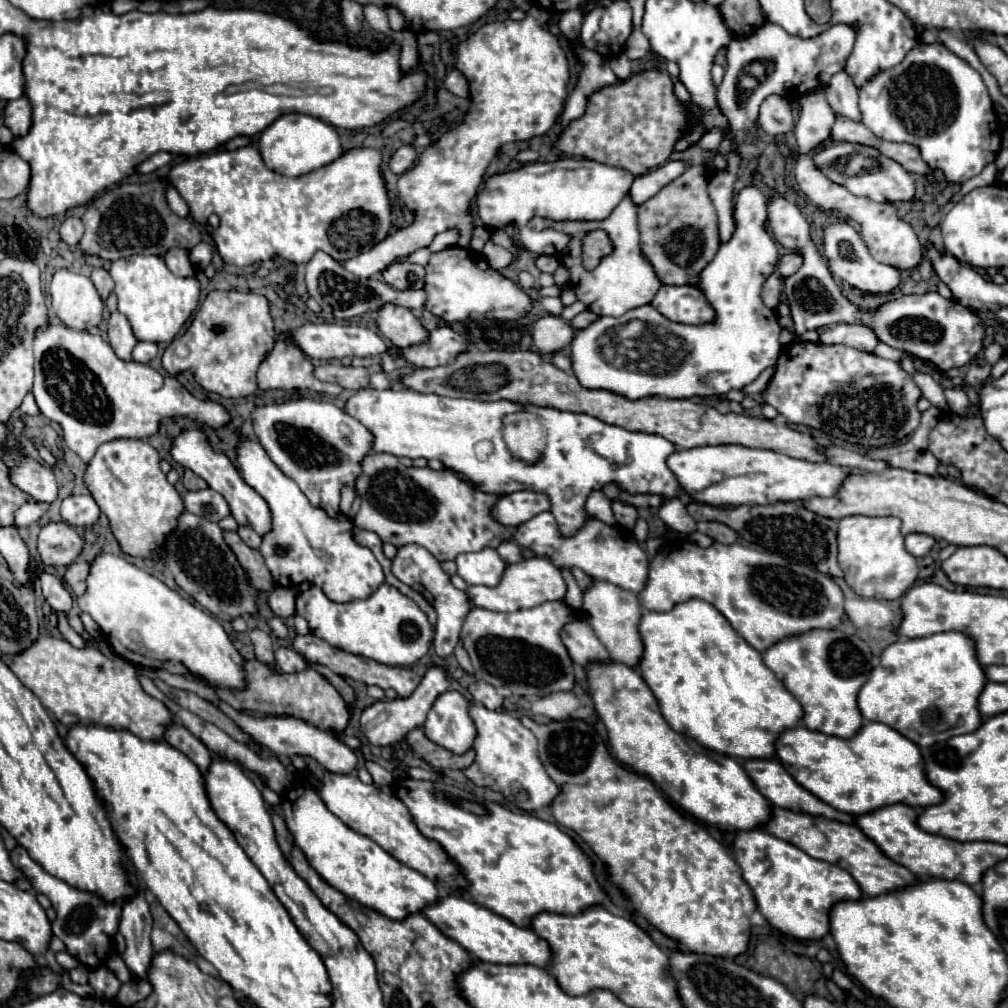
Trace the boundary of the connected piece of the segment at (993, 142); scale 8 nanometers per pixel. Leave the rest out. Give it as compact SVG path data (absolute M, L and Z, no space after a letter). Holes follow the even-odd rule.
M919 43L915 49L911 49L911 51L907 53L907 57L905 57L899 65L895 65L895 67L891 67L891 69L887 69L887 71L879 73L877 77L869 79L863 87L859 87L859 107L861 107L861 113L863 113L863 121L861 121L861 123L867 125L879 139L915 145L915 147L921 151L923 161L925 161L931 169L941 169L941 171L945 173L947 183L951 183L951 185L963 185L967 179L979 175L979 173L983 171L983 167L989 165L989 163L993 163L995 157L997 157L997 153L999 153L999 151L991 151L991 149L999 149L999 143L1001 143L999 119L997 119L997 115L995 115L993 101L991 101L991 97L989 97L989 93L987 93L987 87L985 87L983 81L981 81L981 75L979 75L973 67L969 67L963 59L959 59L957 55L953 55L951 51L947 51L941 43L933 43L933 45L923 45L923 43ZM889 83L891 83L891 95L881 95L883 89L889 87Z

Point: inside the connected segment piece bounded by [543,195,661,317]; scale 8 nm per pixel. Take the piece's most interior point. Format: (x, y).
(624, 280)

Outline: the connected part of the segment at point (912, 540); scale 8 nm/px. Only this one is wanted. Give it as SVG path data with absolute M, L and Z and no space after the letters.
M911 533L905 537L905 549L913 555L913 557L923 557L931 551L935 539L929 535L921 535L921 533Z

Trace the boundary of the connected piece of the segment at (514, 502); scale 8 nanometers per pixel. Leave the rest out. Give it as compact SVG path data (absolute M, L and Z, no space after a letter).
M517 491L509 495L501 495L493 505L493 519L505 527L517 527L523 521L535 517L543 509L551 509L551 503L541 493Z

